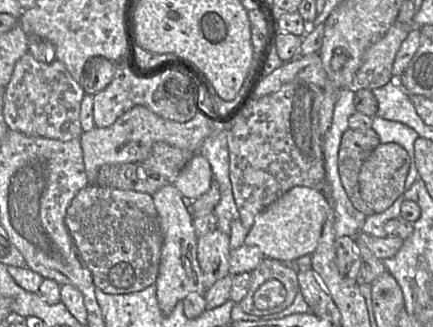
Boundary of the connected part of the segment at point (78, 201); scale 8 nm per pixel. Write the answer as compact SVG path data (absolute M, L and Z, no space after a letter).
M96 184L88 185L71 201L66 212L65 225L80 259L91 272L96 288L107 294L129 294L155 284L161 259L163 234L152 195Z

